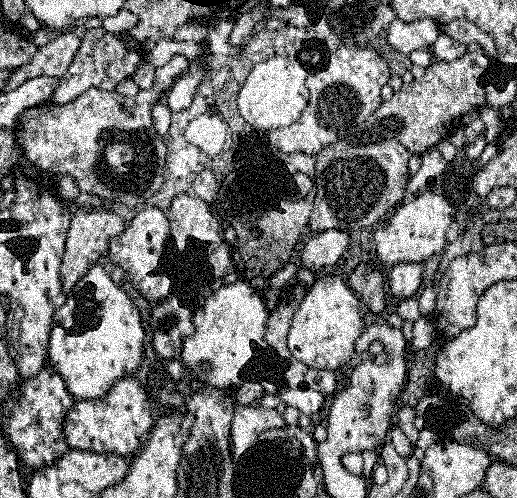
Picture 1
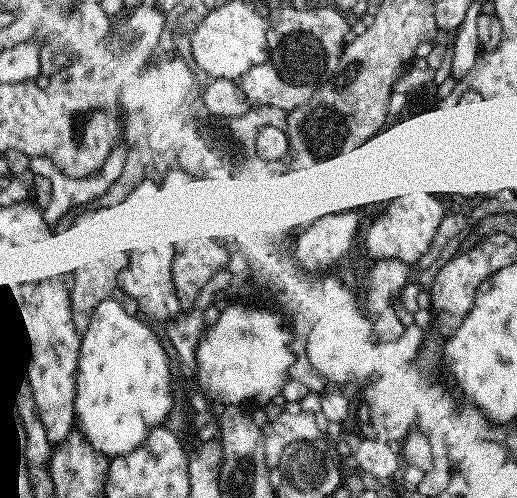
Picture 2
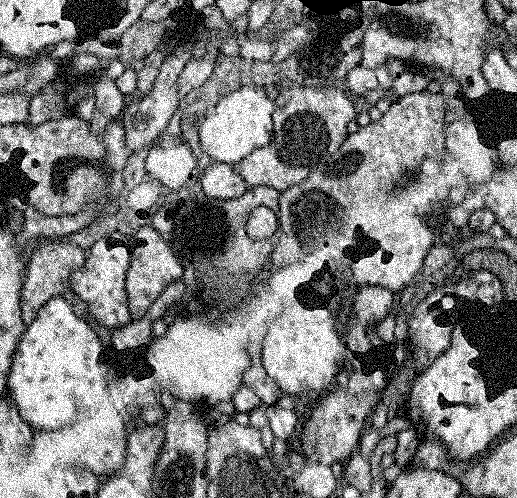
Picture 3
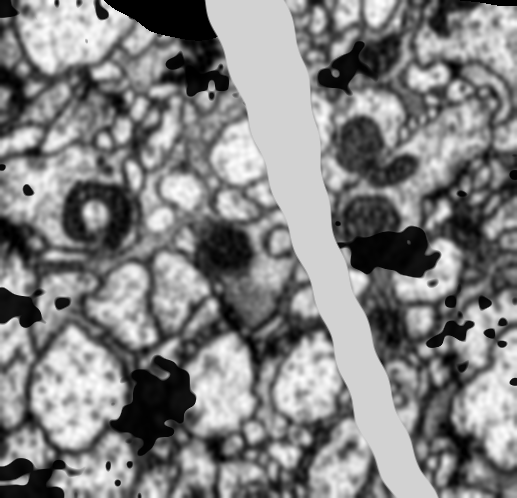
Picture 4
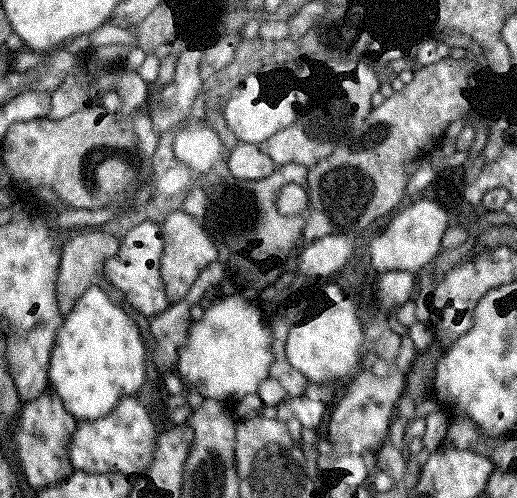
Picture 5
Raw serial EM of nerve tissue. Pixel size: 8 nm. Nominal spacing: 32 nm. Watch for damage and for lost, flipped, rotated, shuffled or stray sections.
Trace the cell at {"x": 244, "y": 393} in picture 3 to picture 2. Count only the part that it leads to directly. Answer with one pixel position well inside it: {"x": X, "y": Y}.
{"x": 294, "y": 392}

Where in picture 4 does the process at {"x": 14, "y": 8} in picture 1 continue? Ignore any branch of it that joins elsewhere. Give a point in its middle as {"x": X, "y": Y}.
{"x": 9, "y": 52}

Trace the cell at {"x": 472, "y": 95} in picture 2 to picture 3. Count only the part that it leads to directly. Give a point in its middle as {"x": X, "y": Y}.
{"x": 482, "y": 220}

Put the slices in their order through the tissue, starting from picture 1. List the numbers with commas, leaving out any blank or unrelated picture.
1, 4, 5, 3, 2

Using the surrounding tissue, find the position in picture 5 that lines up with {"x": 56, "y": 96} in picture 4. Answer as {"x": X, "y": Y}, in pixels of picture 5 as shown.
{"x": 54, "y": 65}

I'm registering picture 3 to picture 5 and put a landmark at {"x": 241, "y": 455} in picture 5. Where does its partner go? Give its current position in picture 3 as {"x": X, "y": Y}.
{"x": 210, "y": 459}

